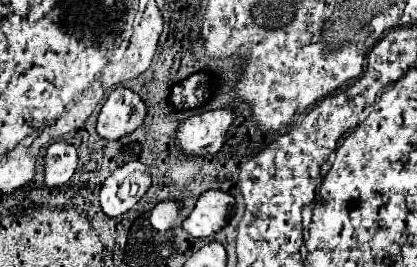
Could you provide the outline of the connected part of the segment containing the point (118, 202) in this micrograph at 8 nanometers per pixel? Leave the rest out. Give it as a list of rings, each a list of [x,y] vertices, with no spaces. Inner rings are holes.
[[[127,162],[119,166],[101,186],[99,202],[107,216],[119,216],[131,210],[151,186],[147,166],[141,162]]]

